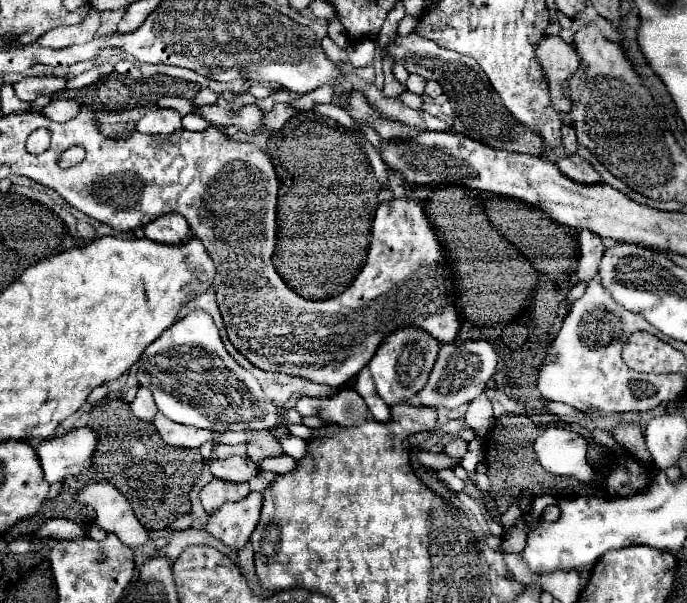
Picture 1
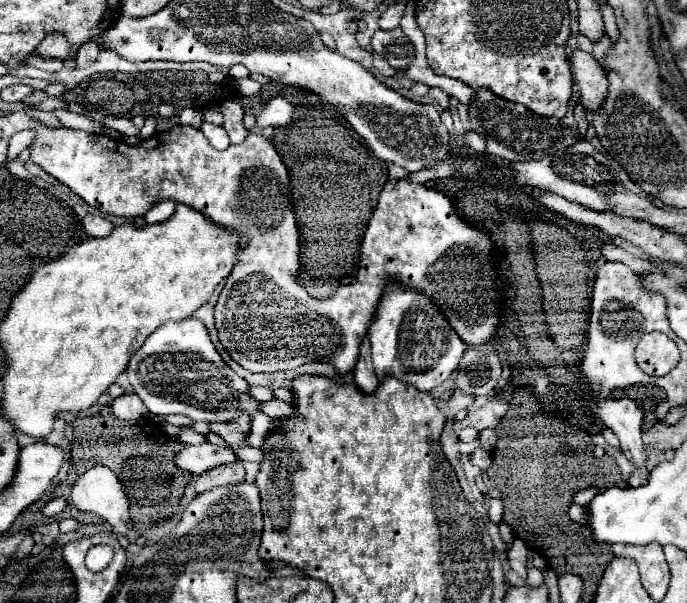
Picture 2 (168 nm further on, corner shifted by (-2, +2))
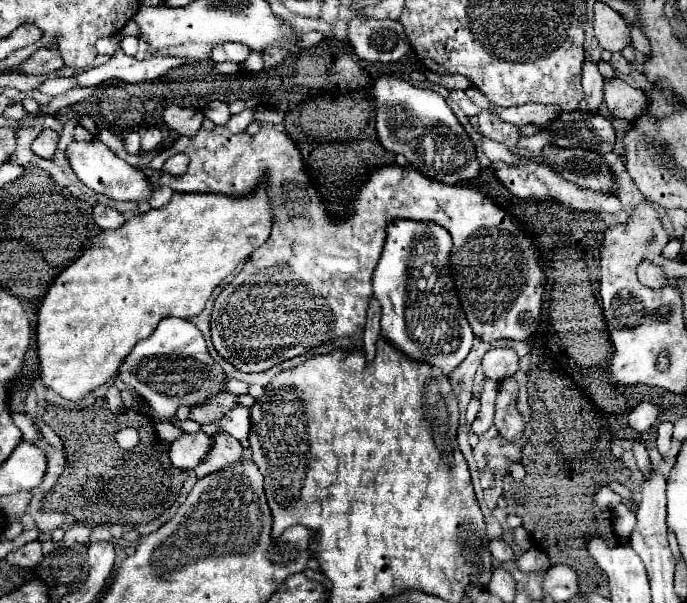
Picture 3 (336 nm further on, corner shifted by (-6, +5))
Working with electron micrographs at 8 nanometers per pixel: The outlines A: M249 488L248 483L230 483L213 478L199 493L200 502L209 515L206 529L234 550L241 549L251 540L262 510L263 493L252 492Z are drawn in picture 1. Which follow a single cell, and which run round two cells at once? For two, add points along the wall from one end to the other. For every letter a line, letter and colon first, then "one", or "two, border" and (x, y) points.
A: two, border (252, 492), (241, 500), (225, 502), (209, 516)

